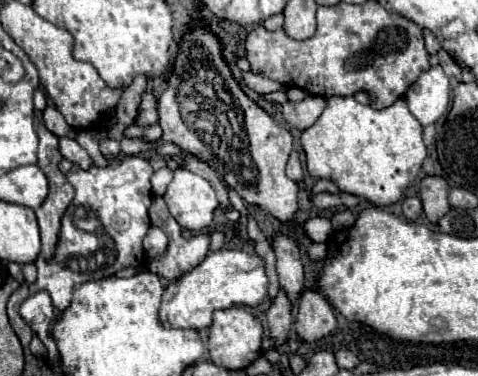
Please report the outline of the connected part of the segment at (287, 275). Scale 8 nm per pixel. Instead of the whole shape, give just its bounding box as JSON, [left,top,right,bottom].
[274,237,304,301]

